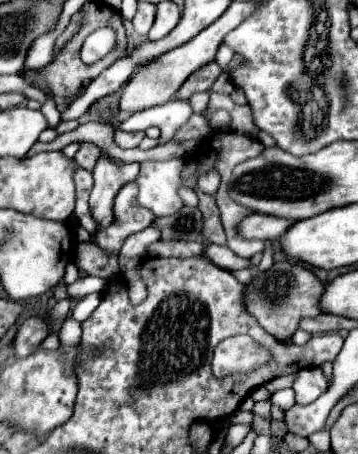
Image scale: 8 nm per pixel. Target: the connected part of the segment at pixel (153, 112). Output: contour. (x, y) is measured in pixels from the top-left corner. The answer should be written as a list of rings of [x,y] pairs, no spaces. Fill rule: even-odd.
[[[170,100],[166,104],[152,106],[132,114],[128,120],[120,122],[120,130],[136,132],[136,130],[146,130],[150,126],[158,126],[162,130],[162,136],[159,137],[160,144],[166,144],[168,140],[172,140],[176,128],[190,118],[190,114],[192,108],[188,100]]]

